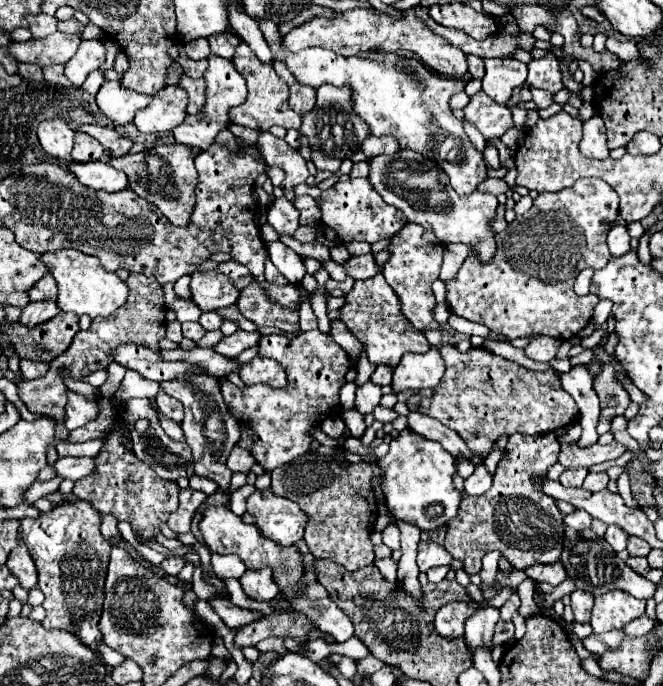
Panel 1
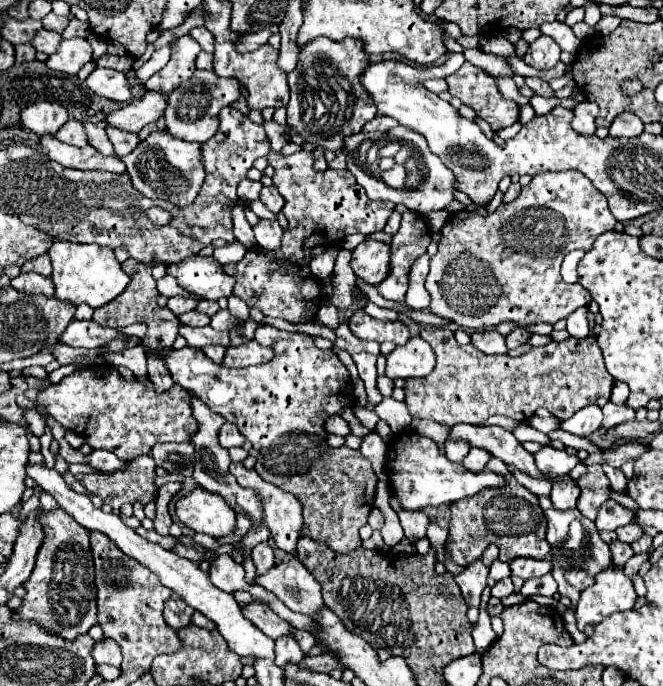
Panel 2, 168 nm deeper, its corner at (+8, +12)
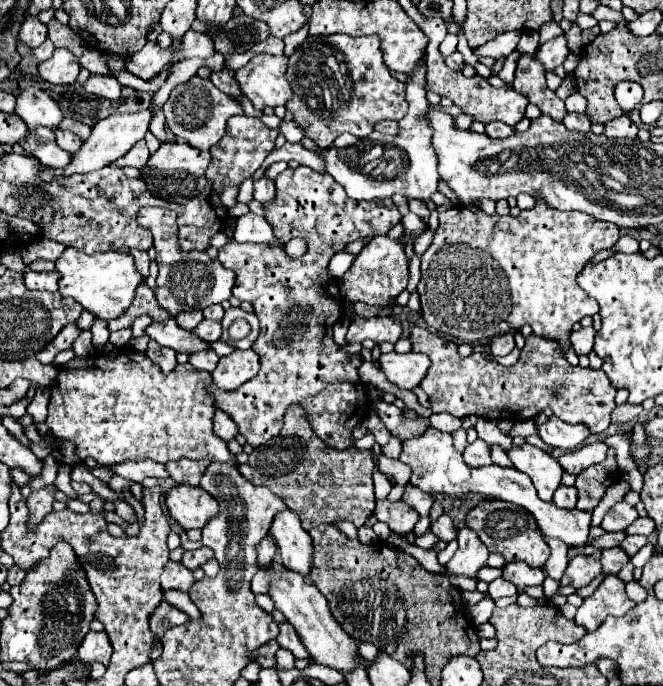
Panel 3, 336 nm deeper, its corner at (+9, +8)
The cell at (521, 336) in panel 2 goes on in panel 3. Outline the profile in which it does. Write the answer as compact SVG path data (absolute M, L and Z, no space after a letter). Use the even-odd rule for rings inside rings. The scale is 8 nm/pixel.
M503 334L503 336L497 336L495 340L489 342L491 350L495 356L507 356L513 348L515 348L515 342L513 342L513 334Z

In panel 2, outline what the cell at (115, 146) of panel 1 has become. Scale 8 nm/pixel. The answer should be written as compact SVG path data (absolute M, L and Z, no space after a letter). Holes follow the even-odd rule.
M106 124L104 128L106 128L106 134L108 134L110 142L114 144L114 150L116 150L116 156L118 156L118 158L120 158L120 156L126 156L128 152L132 152L132 150L136 148L136 144L140 142L140 140L138 140L138 134L134 134L134 132L118 130L118 128L110 126L110 124Z

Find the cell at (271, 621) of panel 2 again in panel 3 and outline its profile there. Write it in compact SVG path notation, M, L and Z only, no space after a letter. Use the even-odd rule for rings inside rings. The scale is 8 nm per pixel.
M289 622L279 624L279 628L281 628L281 632L279 632L279 636L277 636L277 642L281 644L281 648L293 652L295 658L309 658L309 660L311 660L307 648L305 648L303 642L299 640L299 634L295 632L295 628L291 628Z

